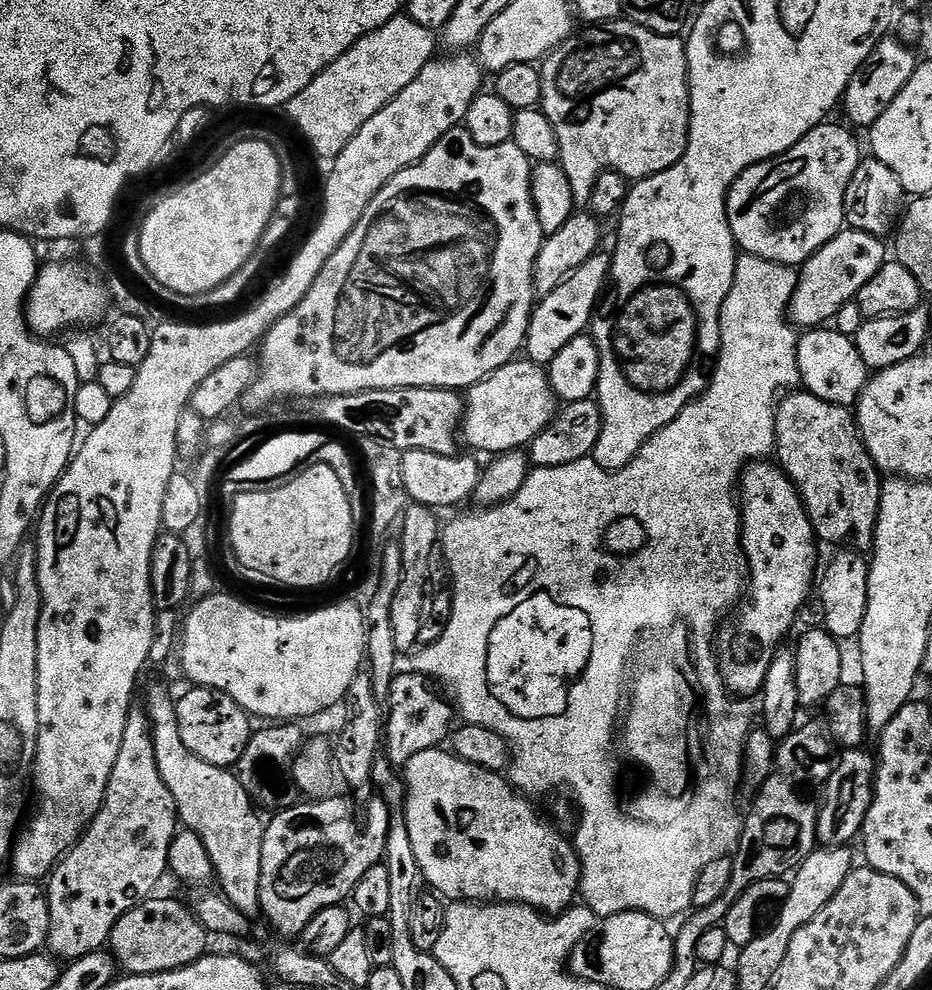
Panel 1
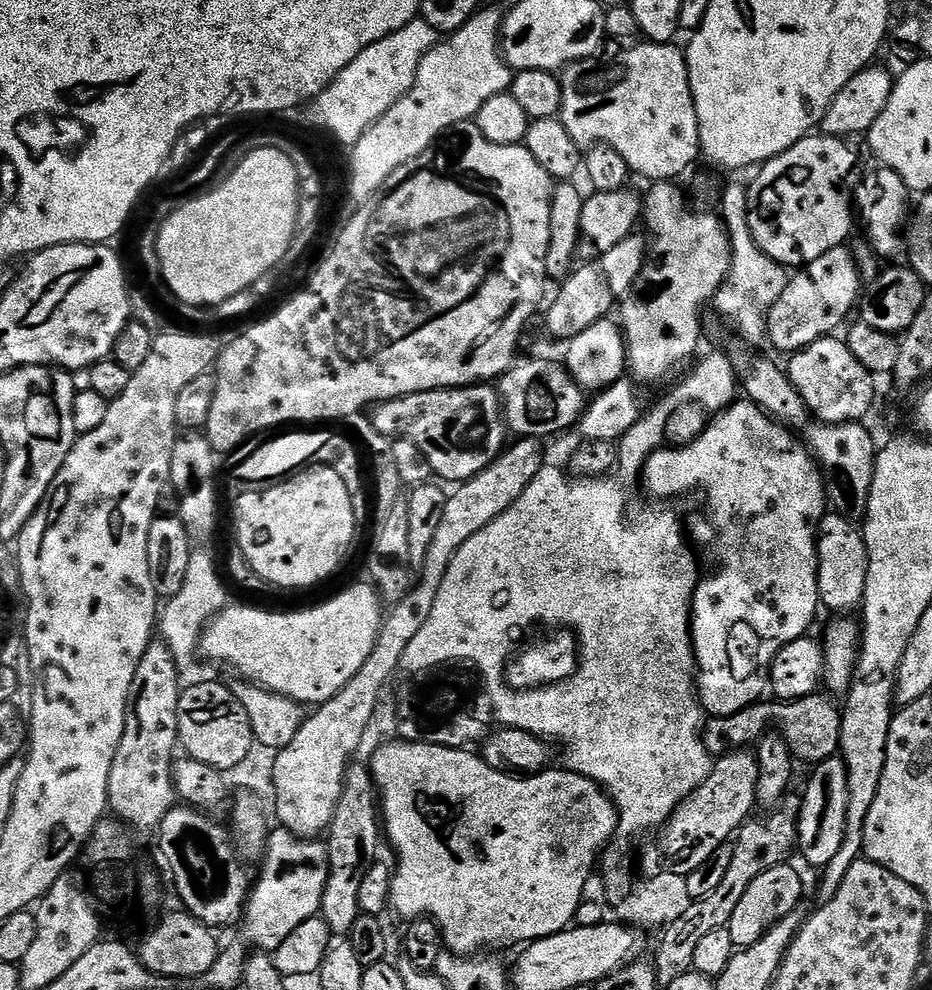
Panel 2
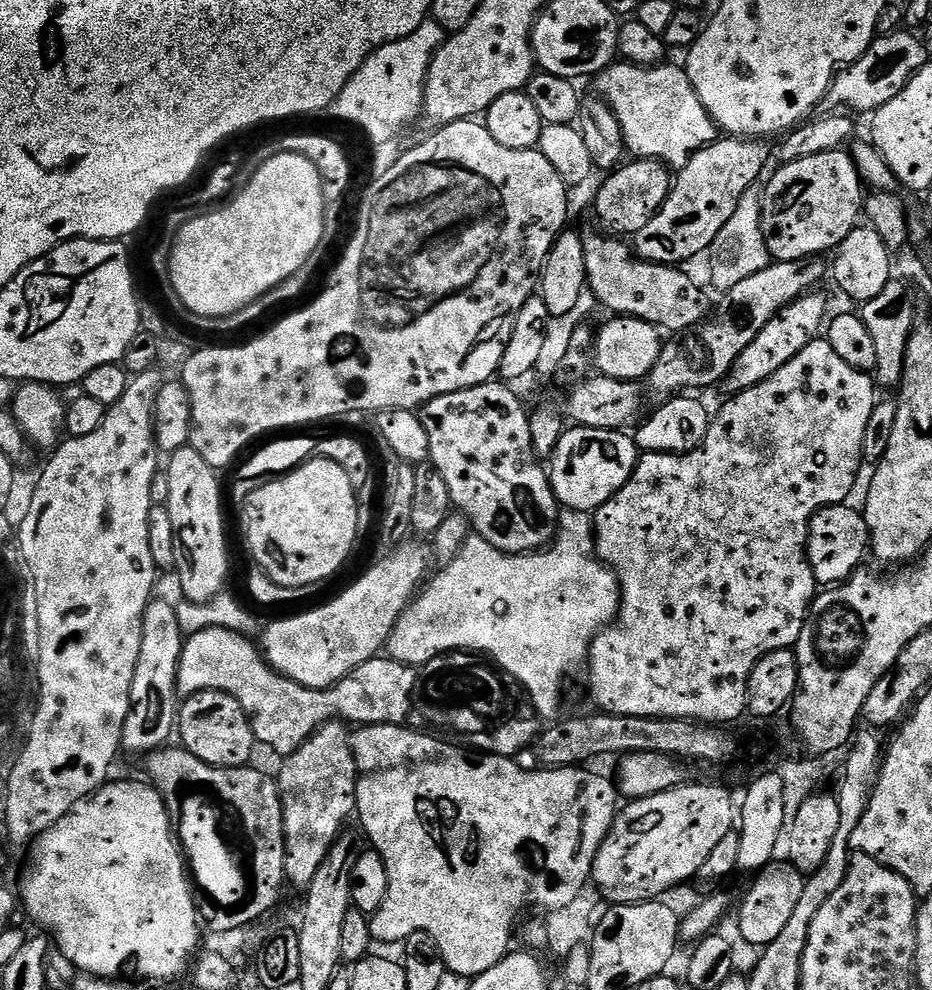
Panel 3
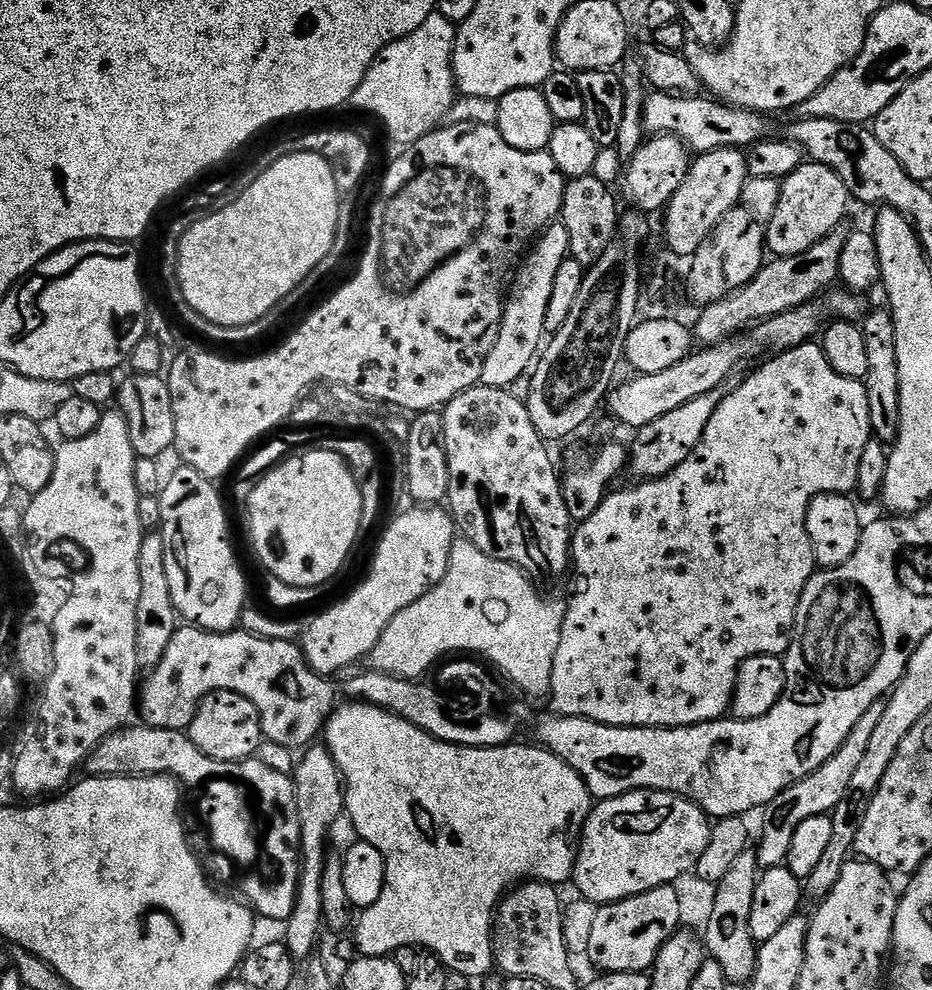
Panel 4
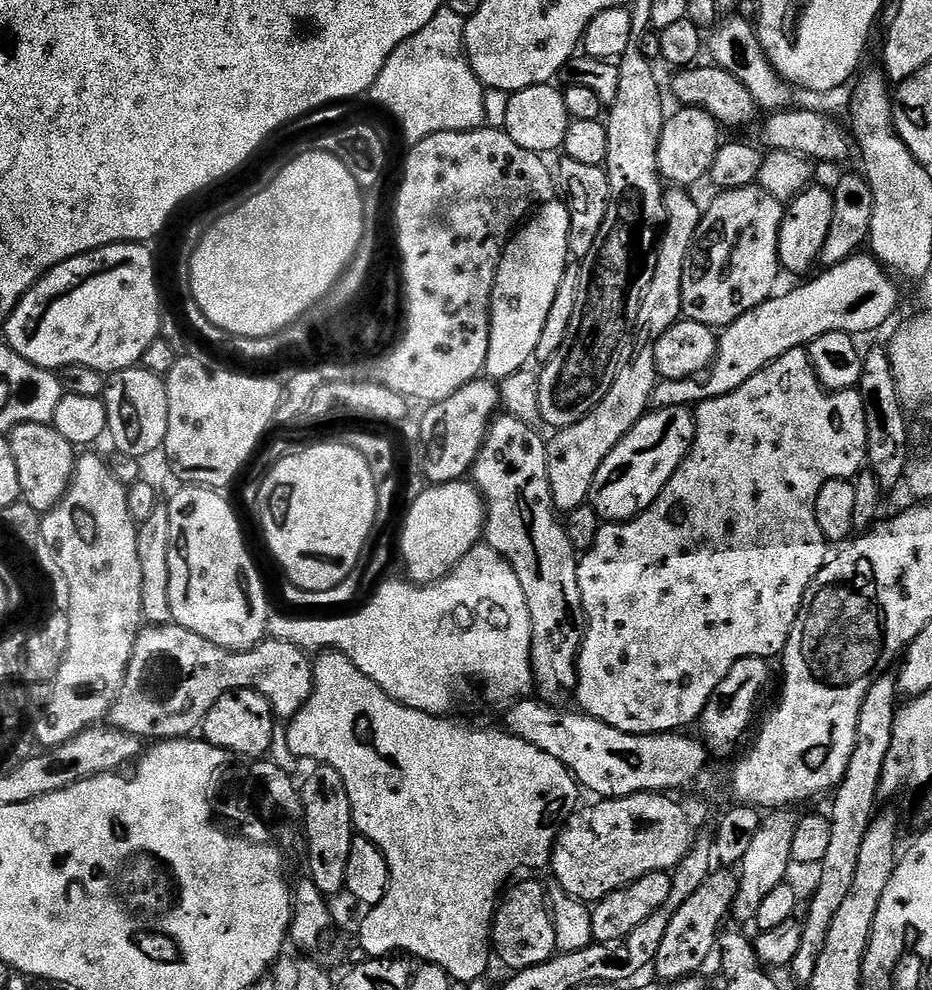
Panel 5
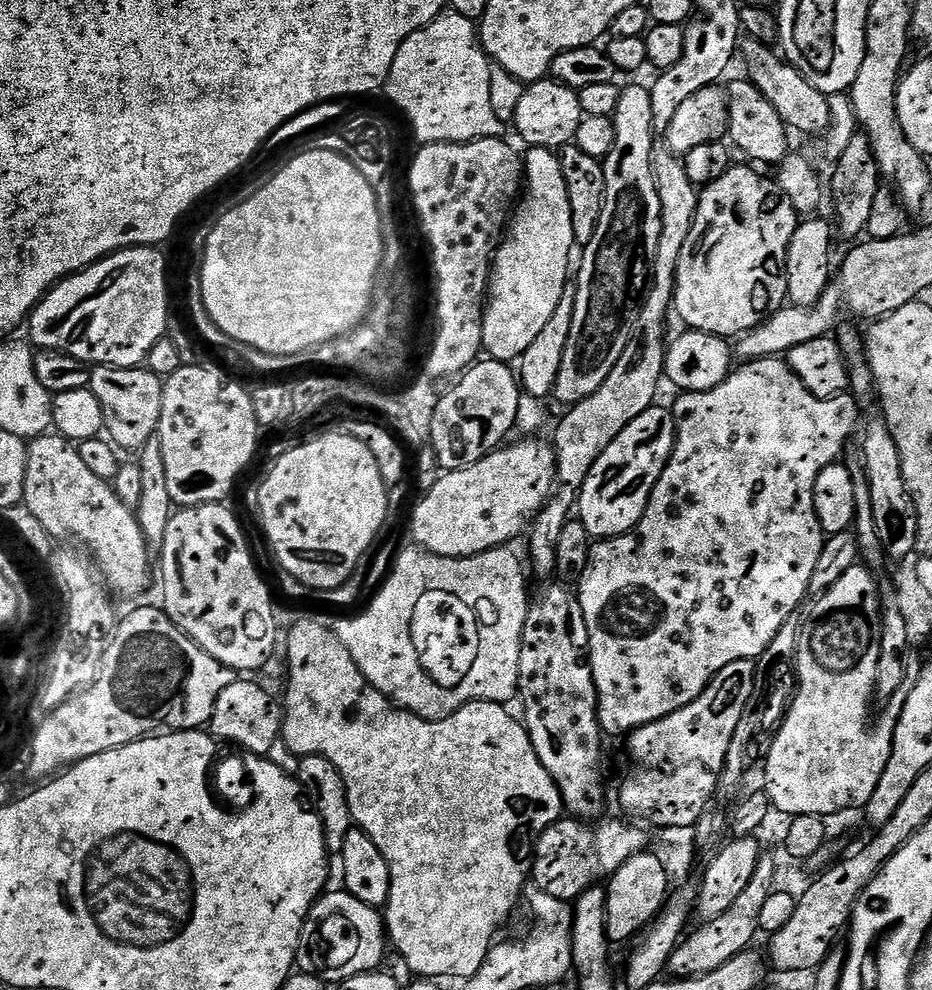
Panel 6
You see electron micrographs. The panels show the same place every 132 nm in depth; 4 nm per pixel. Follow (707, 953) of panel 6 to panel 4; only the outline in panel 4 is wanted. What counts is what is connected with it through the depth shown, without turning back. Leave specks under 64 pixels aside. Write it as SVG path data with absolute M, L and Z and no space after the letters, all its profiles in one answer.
M884 702L870 706L870 710L866 710L866 714L858 718L858 726L850 730L846 742L842 742L835 756L822 766L818 766L814 774L782 790L782 794L778 794L778 798L774 798L774 802L770 802L763 809L764 821L760 824L760 848L758 847L761 869L781 867L790 854L790 842L794 838L794 830L798 830L798 826L802 826L806 818L831 814L838 806L838 802L846 798L846 790L850 787L850 782L857 767L862 763L863 756L866 755L866 745L870 743L870 737L885 711Z

